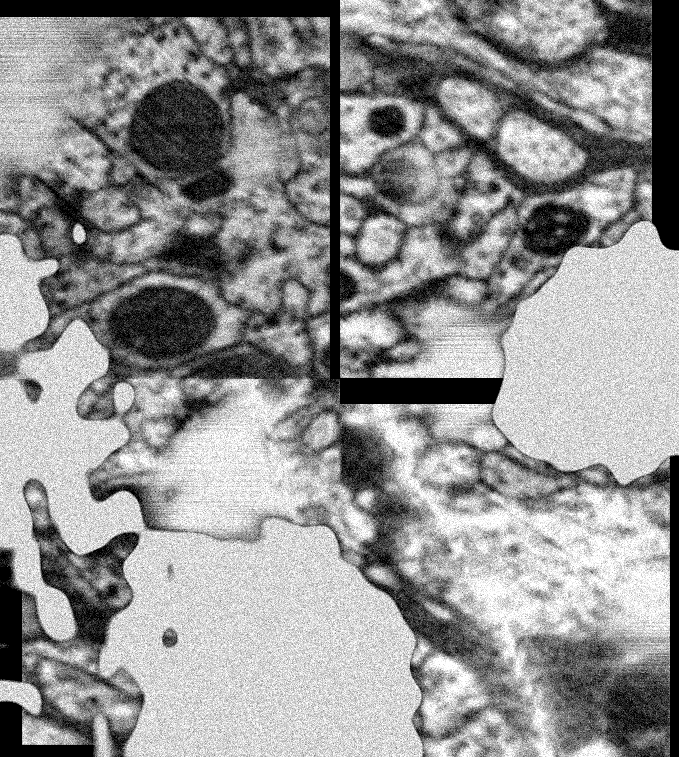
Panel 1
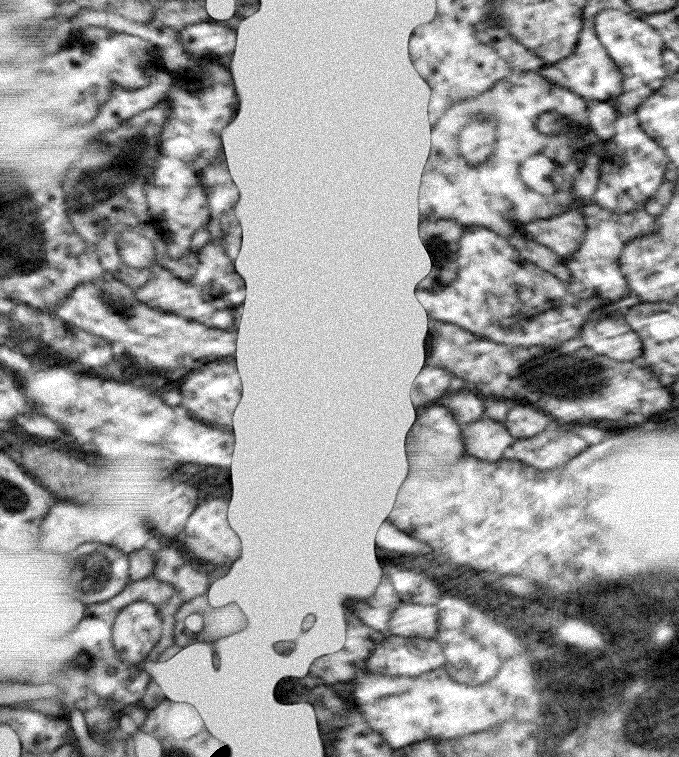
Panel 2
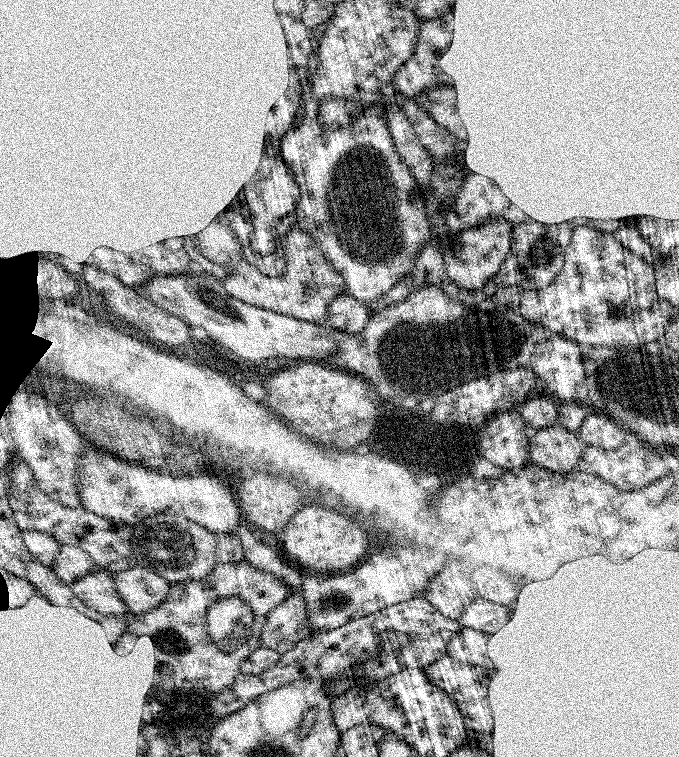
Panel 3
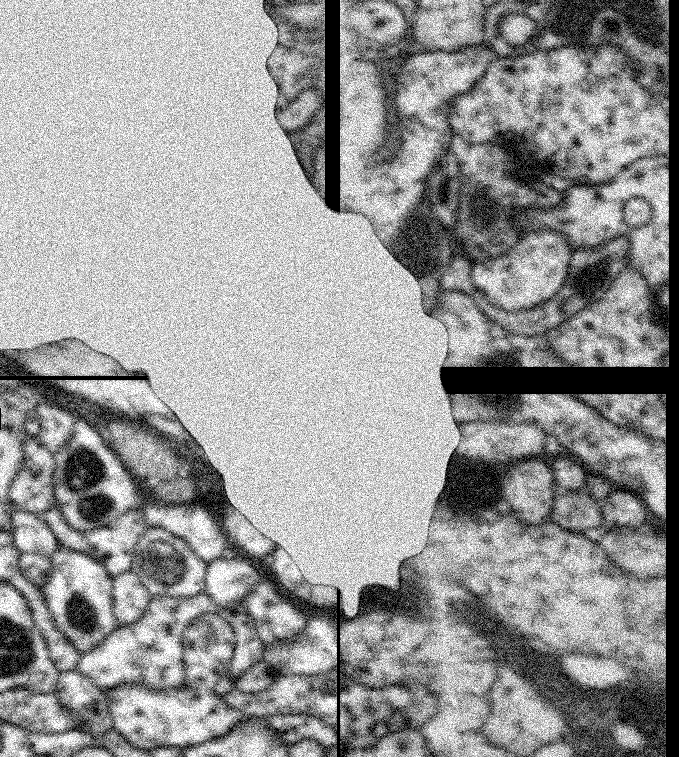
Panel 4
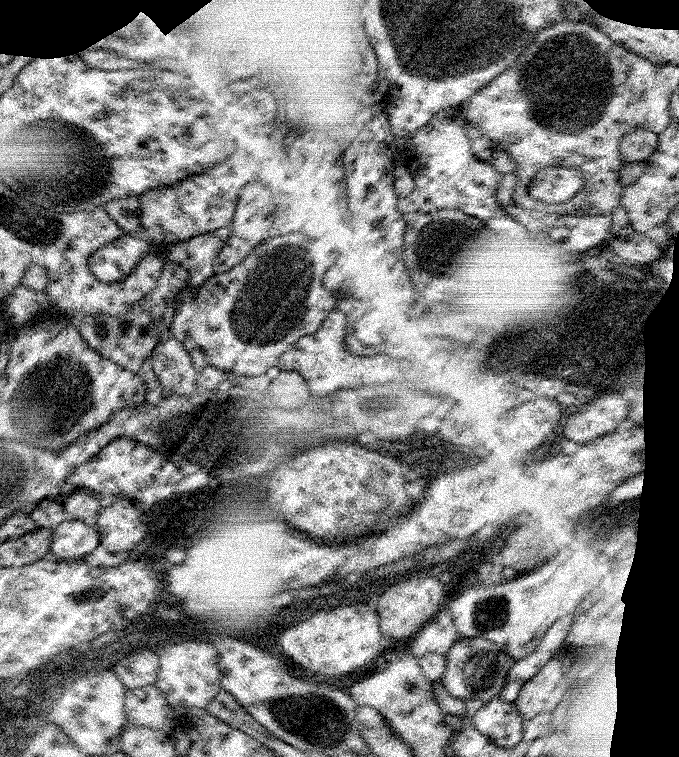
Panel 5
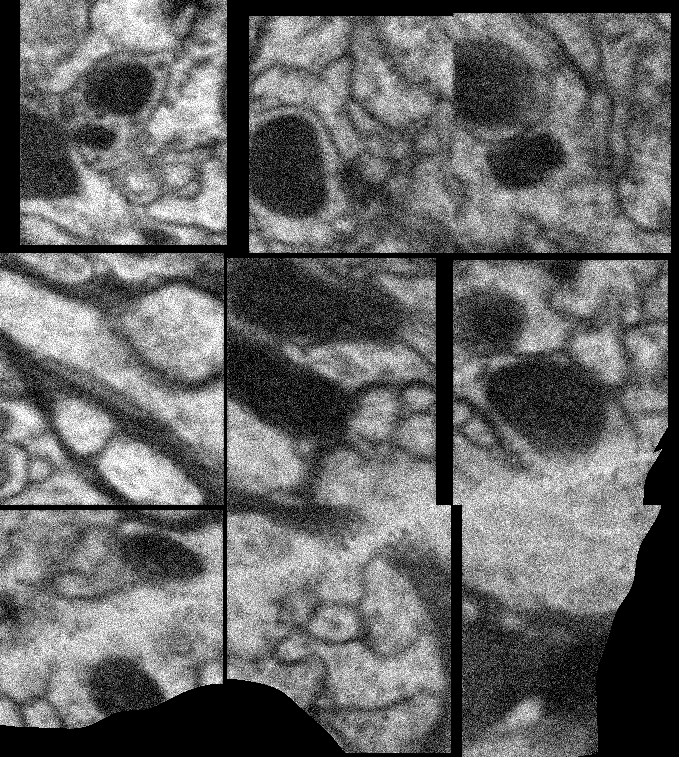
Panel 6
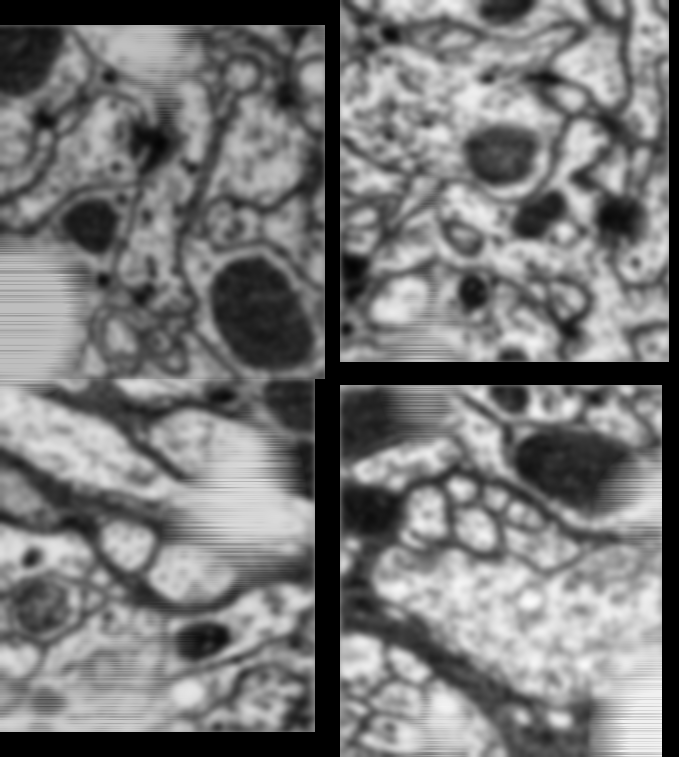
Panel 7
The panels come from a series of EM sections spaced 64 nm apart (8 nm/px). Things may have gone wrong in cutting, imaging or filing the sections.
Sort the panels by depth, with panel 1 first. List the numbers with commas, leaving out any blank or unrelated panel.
1, 5, 6, 7, 3, 2, 4

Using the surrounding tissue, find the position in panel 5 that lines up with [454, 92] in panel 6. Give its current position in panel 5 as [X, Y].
[92, 183]

